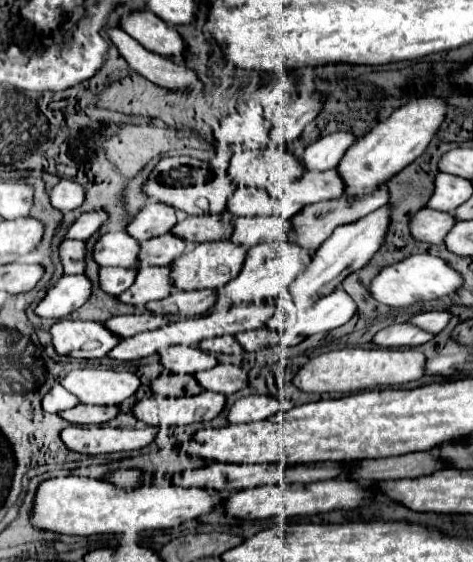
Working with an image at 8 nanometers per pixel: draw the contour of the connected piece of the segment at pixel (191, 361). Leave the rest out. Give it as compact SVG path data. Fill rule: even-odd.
M173 345L173 347L163 349L161 363L171 373L189 373L189 375L217 365L213 355L209 355L197 347L185 347L185 345Z

